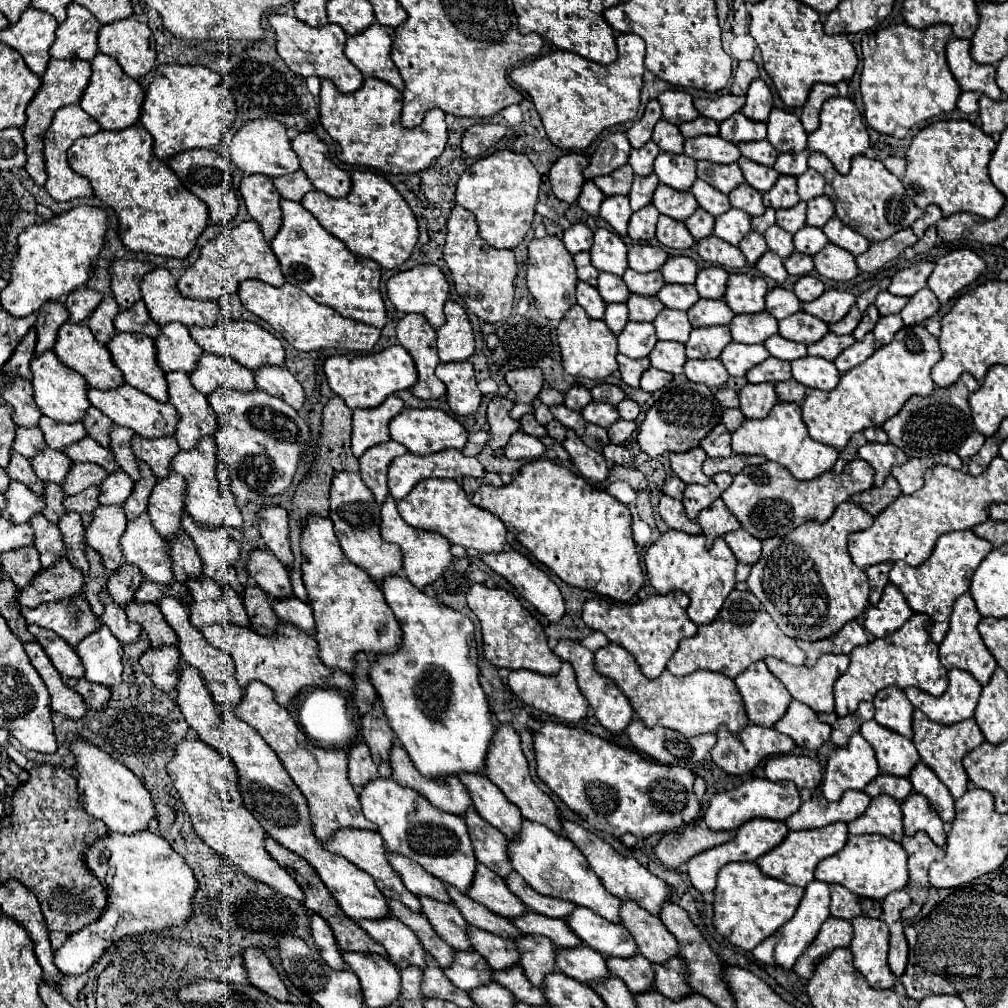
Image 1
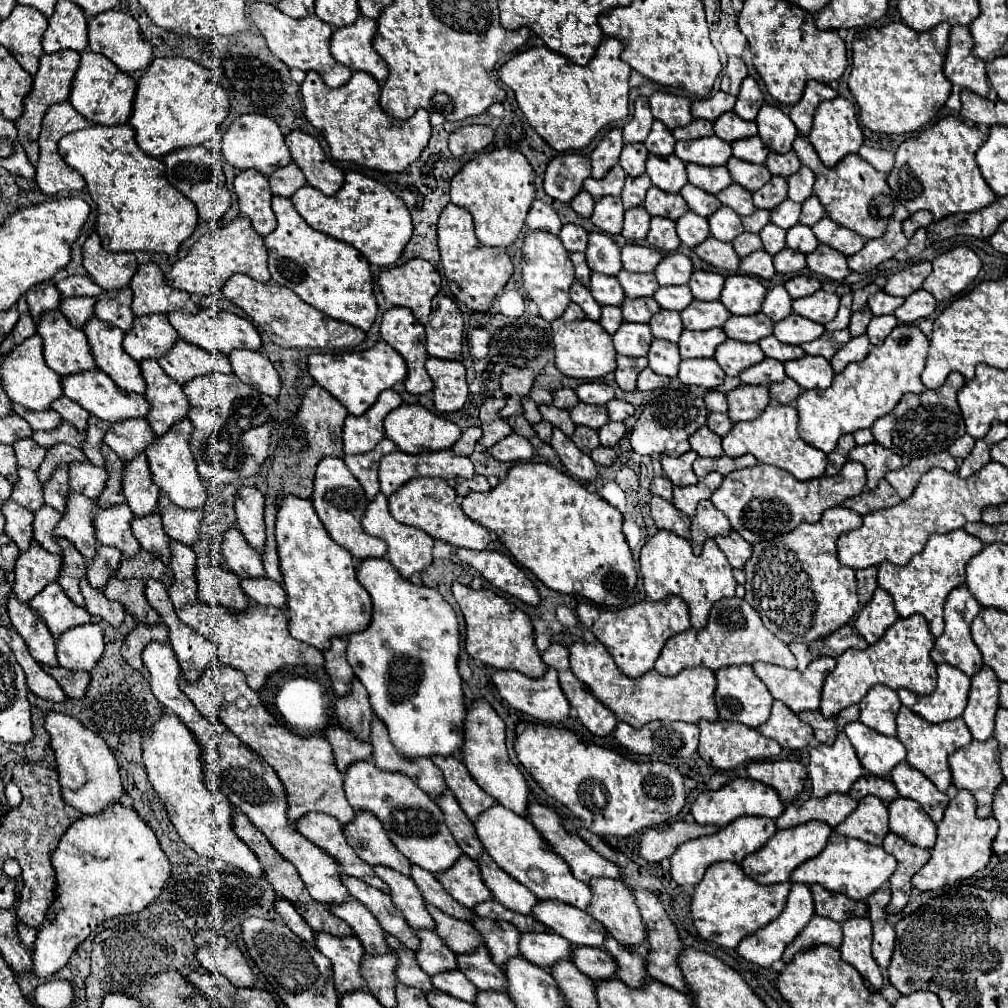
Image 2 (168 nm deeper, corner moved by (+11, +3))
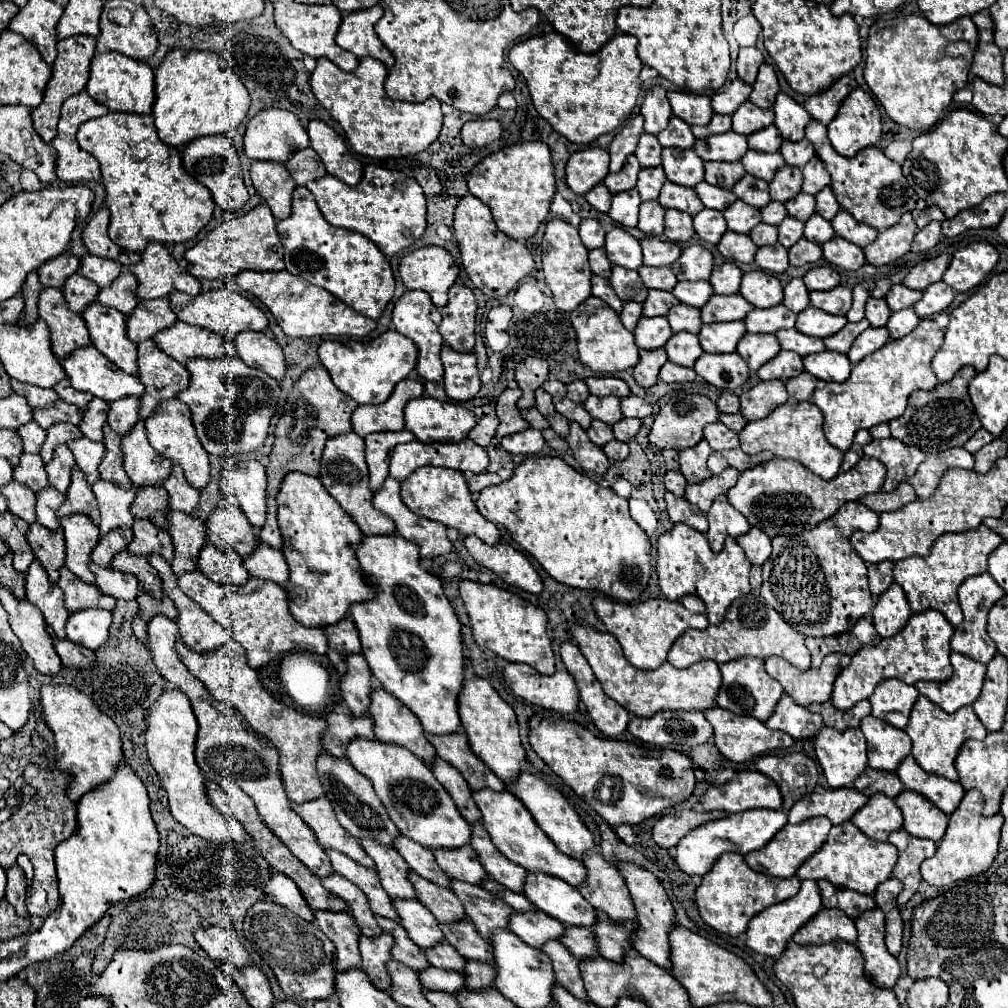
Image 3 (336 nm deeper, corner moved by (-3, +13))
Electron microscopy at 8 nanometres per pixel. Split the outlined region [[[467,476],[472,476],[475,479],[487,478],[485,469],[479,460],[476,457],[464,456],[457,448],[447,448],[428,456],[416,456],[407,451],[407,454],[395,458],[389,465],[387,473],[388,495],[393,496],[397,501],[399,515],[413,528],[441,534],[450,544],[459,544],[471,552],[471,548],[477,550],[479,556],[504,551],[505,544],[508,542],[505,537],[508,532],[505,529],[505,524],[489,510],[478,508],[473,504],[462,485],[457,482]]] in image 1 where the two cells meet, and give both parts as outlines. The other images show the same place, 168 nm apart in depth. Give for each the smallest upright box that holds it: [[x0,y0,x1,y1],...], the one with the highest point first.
[[387,448,487,502],[397,478,508,556]]

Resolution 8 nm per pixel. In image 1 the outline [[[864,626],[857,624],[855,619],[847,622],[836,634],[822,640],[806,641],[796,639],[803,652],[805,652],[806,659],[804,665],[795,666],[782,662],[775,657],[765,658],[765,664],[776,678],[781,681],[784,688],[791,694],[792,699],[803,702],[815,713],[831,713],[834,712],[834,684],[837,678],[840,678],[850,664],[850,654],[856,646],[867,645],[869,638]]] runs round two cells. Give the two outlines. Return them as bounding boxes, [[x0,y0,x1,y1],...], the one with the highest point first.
[[796,619,869,667],[764,653,850,713]]

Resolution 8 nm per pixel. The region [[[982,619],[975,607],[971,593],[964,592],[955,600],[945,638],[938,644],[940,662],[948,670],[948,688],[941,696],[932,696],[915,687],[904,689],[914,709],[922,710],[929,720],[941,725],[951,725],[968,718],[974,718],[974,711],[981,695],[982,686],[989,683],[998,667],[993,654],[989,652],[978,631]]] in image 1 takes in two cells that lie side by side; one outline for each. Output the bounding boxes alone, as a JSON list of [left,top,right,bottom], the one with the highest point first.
[[938,592,998,686],[904,668,982,725]]

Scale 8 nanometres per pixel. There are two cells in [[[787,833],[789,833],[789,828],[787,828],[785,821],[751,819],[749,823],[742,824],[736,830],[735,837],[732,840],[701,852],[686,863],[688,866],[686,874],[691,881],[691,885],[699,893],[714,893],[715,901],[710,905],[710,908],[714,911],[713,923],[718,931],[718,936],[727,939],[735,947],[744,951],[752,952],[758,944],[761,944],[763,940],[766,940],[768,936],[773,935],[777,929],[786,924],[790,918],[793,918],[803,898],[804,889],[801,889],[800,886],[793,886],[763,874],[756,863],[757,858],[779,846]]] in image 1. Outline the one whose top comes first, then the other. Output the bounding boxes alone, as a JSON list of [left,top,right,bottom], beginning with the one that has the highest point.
[[687,819,789,893],[713,862,804,951]]

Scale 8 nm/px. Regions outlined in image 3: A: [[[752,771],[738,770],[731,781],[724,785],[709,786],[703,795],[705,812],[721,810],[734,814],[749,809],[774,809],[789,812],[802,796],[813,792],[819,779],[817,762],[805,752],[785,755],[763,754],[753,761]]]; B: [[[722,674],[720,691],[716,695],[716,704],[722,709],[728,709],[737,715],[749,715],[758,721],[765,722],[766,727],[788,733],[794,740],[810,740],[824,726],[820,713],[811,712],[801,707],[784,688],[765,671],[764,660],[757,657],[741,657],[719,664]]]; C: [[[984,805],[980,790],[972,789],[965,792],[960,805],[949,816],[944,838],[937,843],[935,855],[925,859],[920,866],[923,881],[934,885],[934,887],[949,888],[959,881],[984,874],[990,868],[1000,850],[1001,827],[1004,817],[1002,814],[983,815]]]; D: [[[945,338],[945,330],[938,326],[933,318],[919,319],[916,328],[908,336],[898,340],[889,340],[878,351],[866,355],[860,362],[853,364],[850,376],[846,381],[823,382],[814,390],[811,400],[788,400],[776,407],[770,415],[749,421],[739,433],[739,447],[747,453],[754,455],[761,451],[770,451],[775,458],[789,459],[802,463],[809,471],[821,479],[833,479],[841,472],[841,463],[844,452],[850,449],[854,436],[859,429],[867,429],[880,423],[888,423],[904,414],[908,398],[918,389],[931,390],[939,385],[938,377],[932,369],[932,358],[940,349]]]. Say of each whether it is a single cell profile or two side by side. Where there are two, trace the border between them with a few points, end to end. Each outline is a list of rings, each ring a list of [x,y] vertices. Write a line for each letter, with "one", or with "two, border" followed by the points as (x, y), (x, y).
A: two, border (753, 768), (766, 774), (777, 785), (781, 793), (782, 809)
B: two, border (785, 694), (777, 701), (772, 714), (764, 721)
C: one
D: two, border (811, 399), (823, 417), (823, 435), (843, 452)

